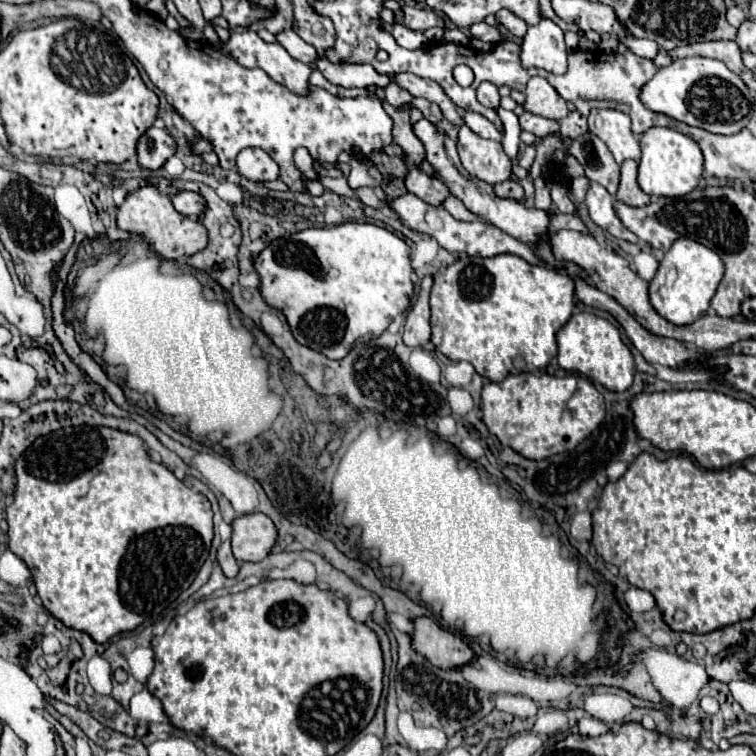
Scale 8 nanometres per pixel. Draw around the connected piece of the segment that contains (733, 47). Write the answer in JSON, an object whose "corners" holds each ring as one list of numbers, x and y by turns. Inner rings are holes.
{"corners":[[708,41,708,43,692,43,686,47,678,47,670,53,674,59,682,57,708,57,708,59,718,59,730,67,734,73,746,71,742,65,742,51,734,41]]}

